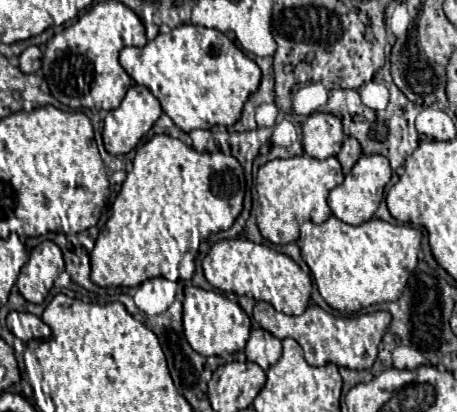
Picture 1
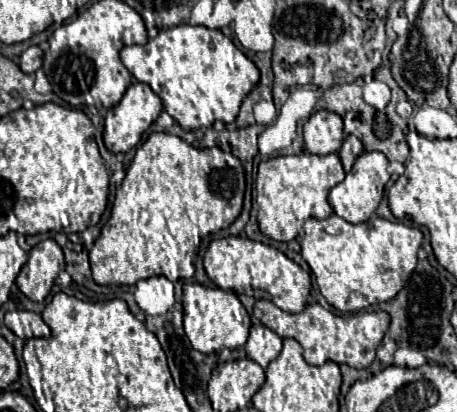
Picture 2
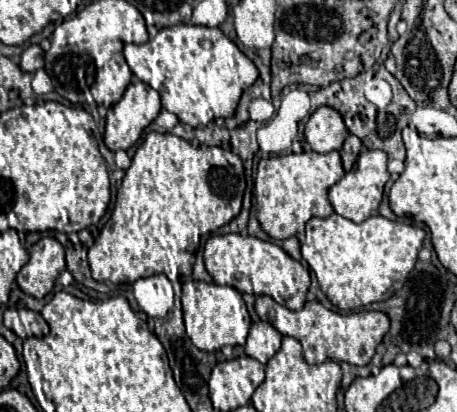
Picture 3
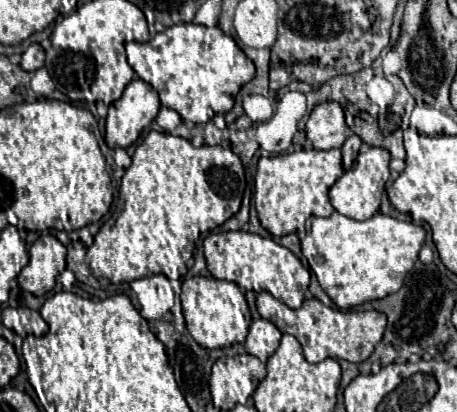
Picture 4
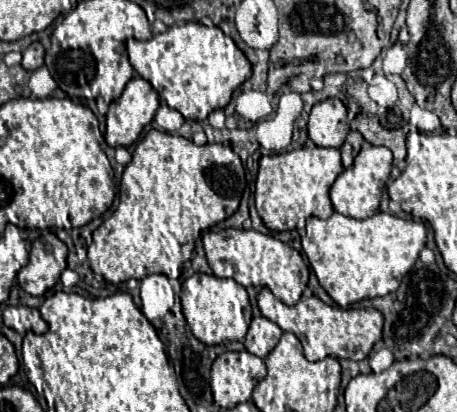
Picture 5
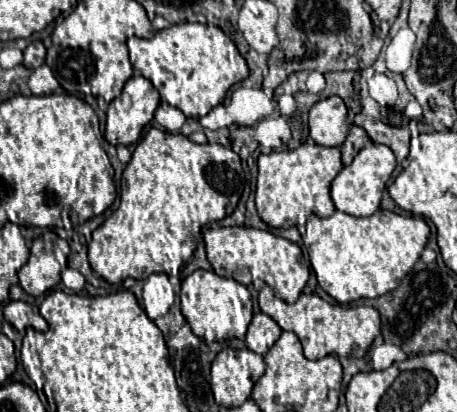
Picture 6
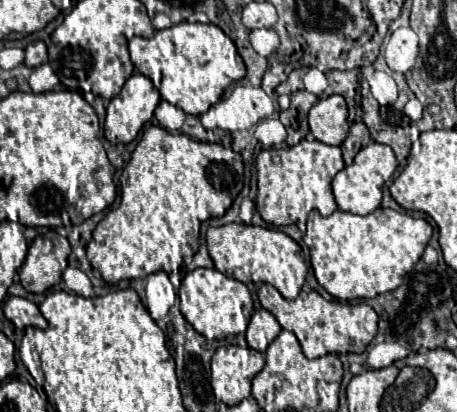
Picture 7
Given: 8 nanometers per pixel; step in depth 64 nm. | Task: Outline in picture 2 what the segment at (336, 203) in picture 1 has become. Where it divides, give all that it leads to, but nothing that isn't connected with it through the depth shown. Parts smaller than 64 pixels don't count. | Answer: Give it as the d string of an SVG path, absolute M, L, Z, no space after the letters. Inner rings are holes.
M362 152L358 156L356 164L352 166L352 170L346 174L346 178L330 190L328 202L330 202L332 210L340 218L344 218L352 224L360 224L360 222L368 220L376 212L376 208L384 196L384 186L390 180L390 174L386 168L388 168L388 160L382 152Z

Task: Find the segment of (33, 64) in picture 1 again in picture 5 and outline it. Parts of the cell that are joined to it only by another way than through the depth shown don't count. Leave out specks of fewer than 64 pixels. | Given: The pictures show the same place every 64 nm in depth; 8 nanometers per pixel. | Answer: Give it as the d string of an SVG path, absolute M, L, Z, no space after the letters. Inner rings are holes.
M32 42L24 52L22 52L22 66L26 68L26 70L36 70L36 68L40 68L42 64L44 64L44 48L42 48L42 44L40 42Z

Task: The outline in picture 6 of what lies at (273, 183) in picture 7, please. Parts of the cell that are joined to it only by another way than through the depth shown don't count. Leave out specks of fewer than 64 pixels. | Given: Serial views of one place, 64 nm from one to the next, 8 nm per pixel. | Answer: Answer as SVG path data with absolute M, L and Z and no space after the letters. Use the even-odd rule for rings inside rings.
M302 144L294 150L260 154L256 184L258 216L272 228L298 226L310 214L316 214L320 218L332 216L332 212L336 212L336 206L330 198L330 184L340 170L340 150L320 144Z

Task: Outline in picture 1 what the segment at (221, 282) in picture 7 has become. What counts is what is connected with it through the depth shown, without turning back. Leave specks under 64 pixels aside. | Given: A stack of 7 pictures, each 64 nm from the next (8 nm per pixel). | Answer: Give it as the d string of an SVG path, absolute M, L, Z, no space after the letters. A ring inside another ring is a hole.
M196 286L184 288L184 334L190 346L202 354L202 356L220 356L224 352L238 352L244 350L248 334L250 334L250 318L240 308L240 304L232 302L228 296L214 292L214 290L202 290Z

